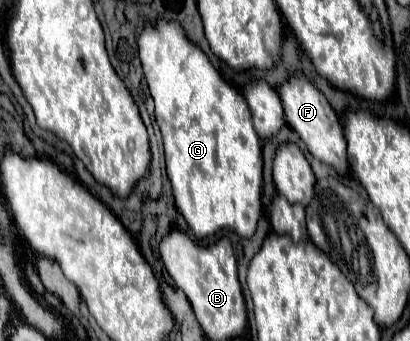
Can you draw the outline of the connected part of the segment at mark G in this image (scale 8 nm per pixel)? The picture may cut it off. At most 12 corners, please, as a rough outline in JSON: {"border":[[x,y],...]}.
{"border":[[173,22],[137,44],[177,210],[251,238],[262,142]]}

